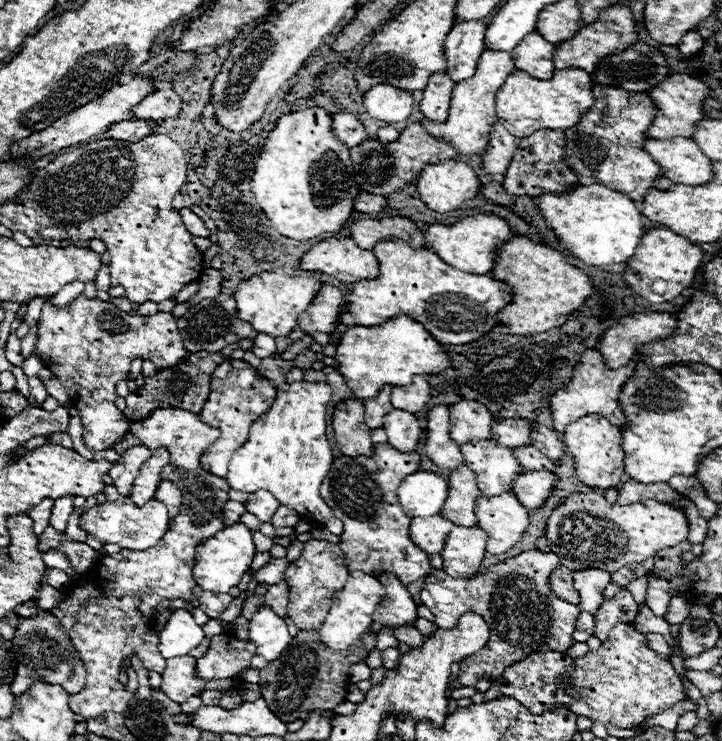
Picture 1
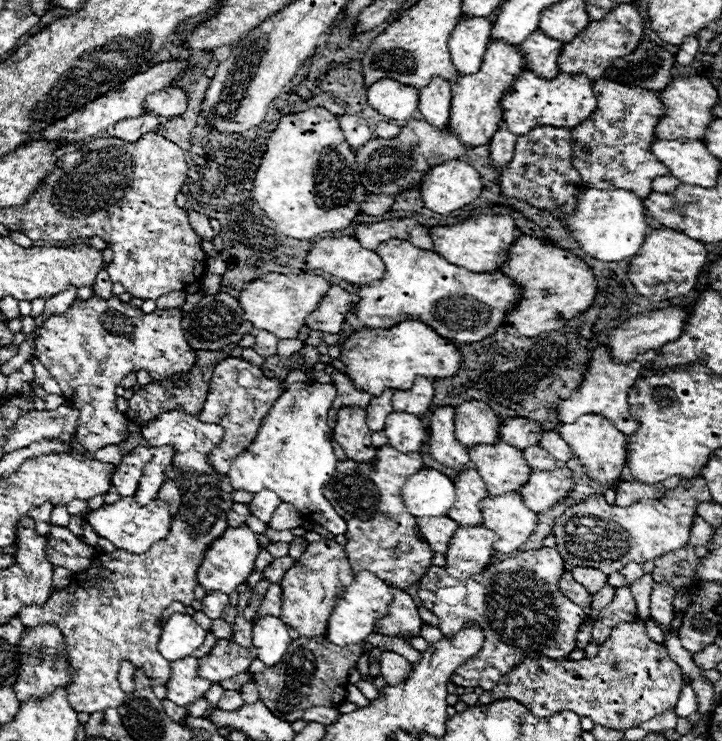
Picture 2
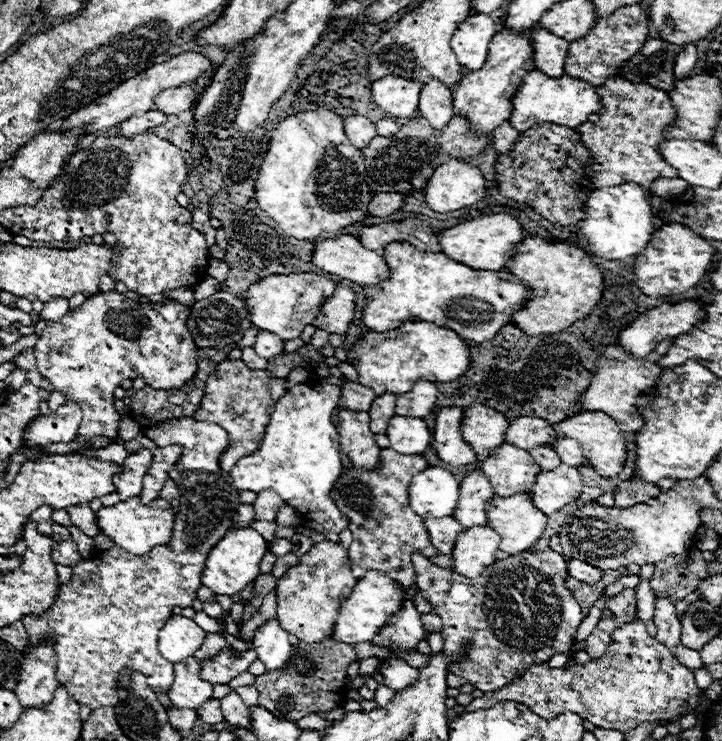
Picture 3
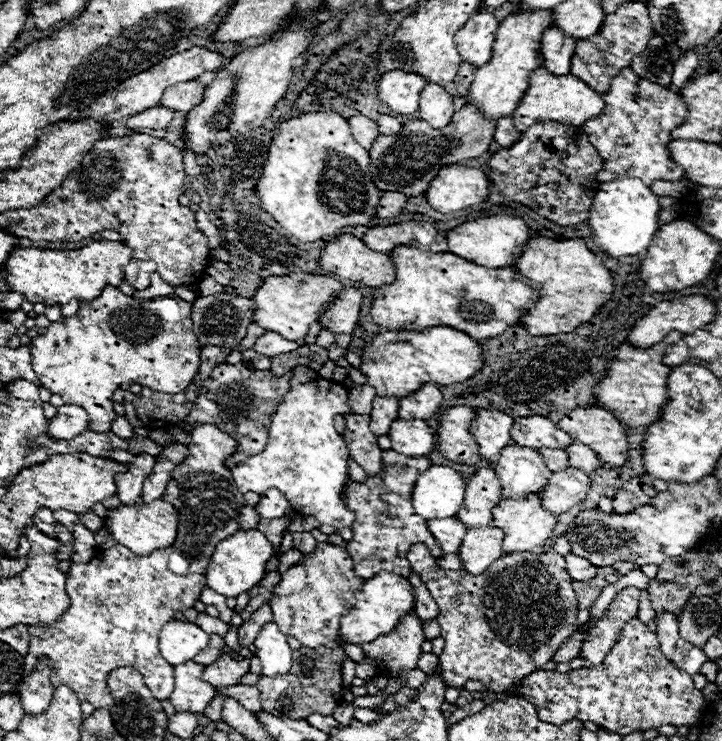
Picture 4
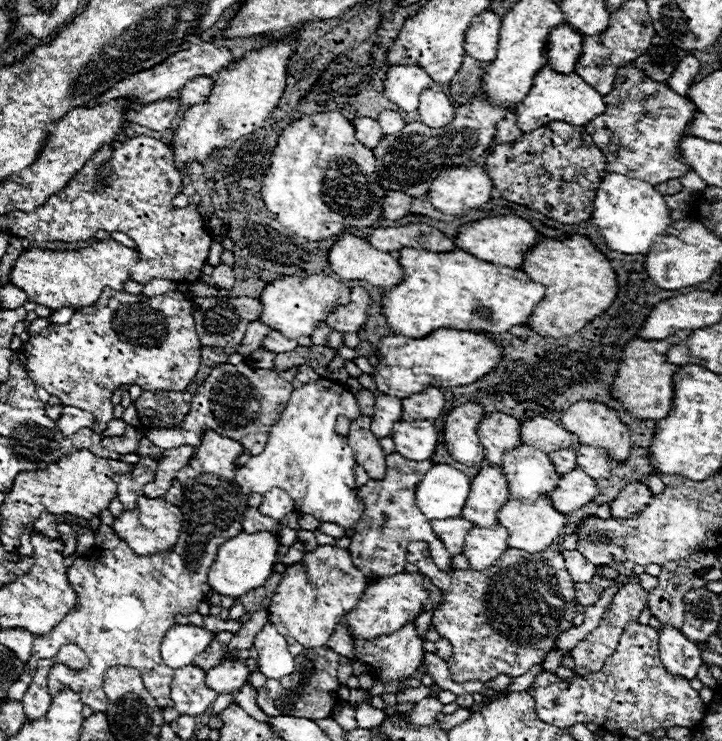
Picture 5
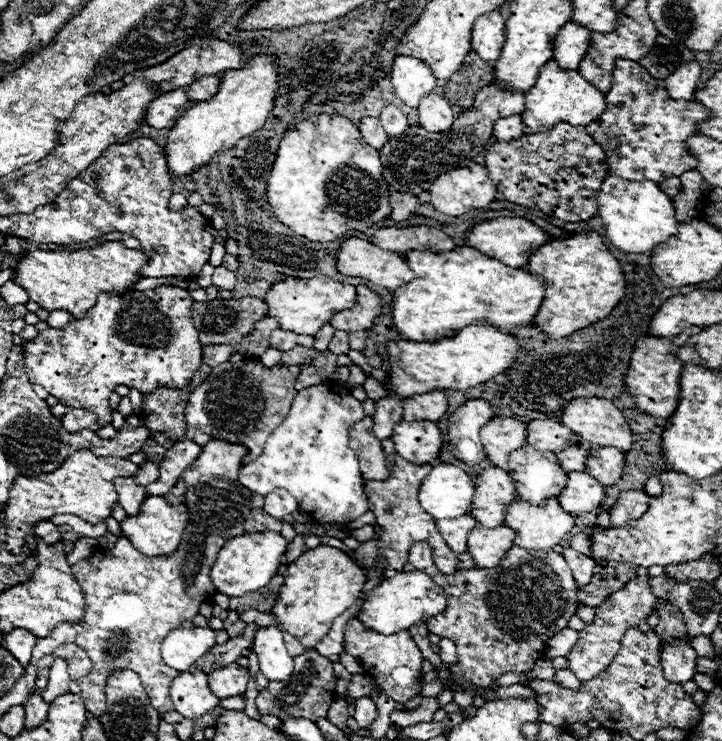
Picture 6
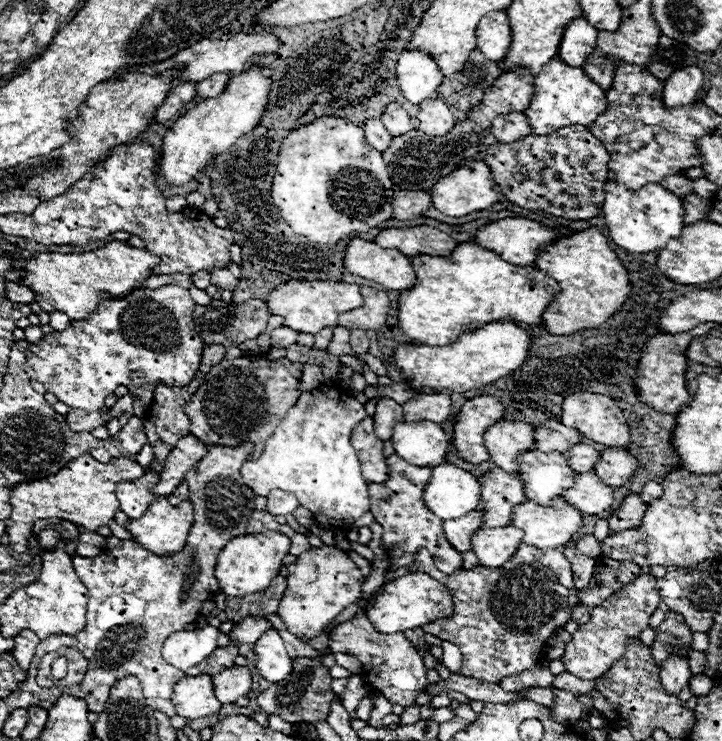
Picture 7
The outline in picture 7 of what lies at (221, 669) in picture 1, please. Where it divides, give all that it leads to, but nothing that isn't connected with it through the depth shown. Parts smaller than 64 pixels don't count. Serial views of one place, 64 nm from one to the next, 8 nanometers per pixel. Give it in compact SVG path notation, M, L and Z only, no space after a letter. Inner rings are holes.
M246 666L226 668L212 680L214 680L214 694L222 704L234 704L240 696L248 696L252 690L252 674Z

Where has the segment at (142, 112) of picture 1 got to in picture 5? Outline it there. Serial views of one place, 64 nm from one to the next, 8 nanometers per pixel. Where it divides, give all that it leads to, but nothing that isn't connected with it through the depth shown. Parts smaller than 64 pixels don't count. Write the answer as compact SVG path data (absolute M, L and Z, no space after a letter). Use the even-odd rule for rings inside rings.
M198 76L198 80L192 80L190 84L186 84L186 88L180 88L178 96L182 106L192 106L192 104L202 104L206 102L206 98L210 96L214 86L214 80L208 76Z

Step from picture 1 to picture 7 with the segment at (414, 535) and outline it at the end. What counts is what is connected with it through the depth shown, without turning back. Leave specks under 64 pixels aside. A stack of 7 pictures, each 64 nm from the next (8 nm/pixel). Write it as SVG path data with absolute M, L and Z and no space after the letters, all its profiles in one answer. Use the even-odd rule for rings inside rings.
M470 512L470 516L462 516L462 518L456 520L446 520L446 522L442 522L442 528L446 532L448 542L458 552L468 552L472 534L478 528L482 528L482 514L480 512Z

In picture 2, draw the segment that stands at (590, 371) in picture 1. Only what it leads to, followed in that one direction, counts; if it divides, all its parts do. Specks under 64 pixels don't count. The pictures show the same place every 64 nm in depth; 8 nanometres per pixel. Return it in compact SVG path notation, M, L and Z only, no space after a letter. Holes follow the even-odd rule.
M598 348L598 352L594 352L594 356L592 356L588 372L584 374L582 386L578 386L568 400L560 402L560 406L558 406L560 422L574 422L582 414L602 414L610 422L614 422L614 426L622 434L634 434L638 430L638 420L634 420L630 414L628 392L630 392L630 388L634 388L634 384L638 380L642 380L644 368L652 368L652 362L634 360L628 364L614 364L614 358L608 352L608 348Z

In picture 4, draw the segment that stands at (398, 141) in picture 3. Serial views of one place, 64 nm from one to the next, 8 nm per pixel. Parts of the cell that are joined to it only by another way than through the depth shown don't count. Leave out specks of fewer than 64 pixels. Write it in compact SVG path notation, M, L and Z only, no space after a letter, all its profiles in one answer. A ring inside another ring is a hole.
M466 104L454 112L454 118L444 128L430 128L424 120L410 120L392 136L378 136L370 152L370 172L380 190L402 192L406 196L420 196L428 190L428 182L444 166L460 160L482 156L494 138L496 118L484 118L474 104Z

